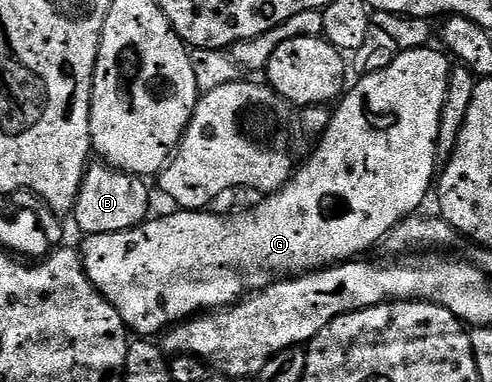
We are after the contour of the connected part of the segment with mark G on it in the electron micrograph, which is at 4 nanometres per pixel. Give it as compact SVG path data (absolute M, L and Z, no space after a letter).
M425 47L419 49L403 49L398 53L399 57L395 61L387 63L383 69L375 68L373 71L357 78L358 82L351 84L345 90L344 96L337 102L336 108L331 112L328 127L317 138L314 154L306 162L299 164L294 170L294 176L278 189L276 192L263 196L262 202L255 209L250 209L247 213L230 213L226 218L222 218L214 211L203 211L201 209L178 209L174 213L166 213L163 217L155 216L147 219L142 224L129 229L128 231L116 231L115 233L105 233L96 235L91 233L81 238L80 252L82 255L82 266L86 268L86 277L94 284L94 288L101 293L102 298L120 315L120 319L126 324L127 330L131 334L141 335L150 339L155 335L175 326L179 321L185 321L203 311L217 311L226 308L227 305L241 301L243 297L256 293L260 289L267 289L275 281L296 277L304 273L313 273L315 269L325 269L335 263L341 263L357 258L365 249L370 249L374 244L381 242L389 233L397 227L401 221L407 217L415 216L418 209L426 201L426 196L431 196L432 186L436 181L436 166L439 164L438 156L438 128L440 127L440 115L444 111L444 99L448 91L448 79L452 61L441 48L432 49Z

